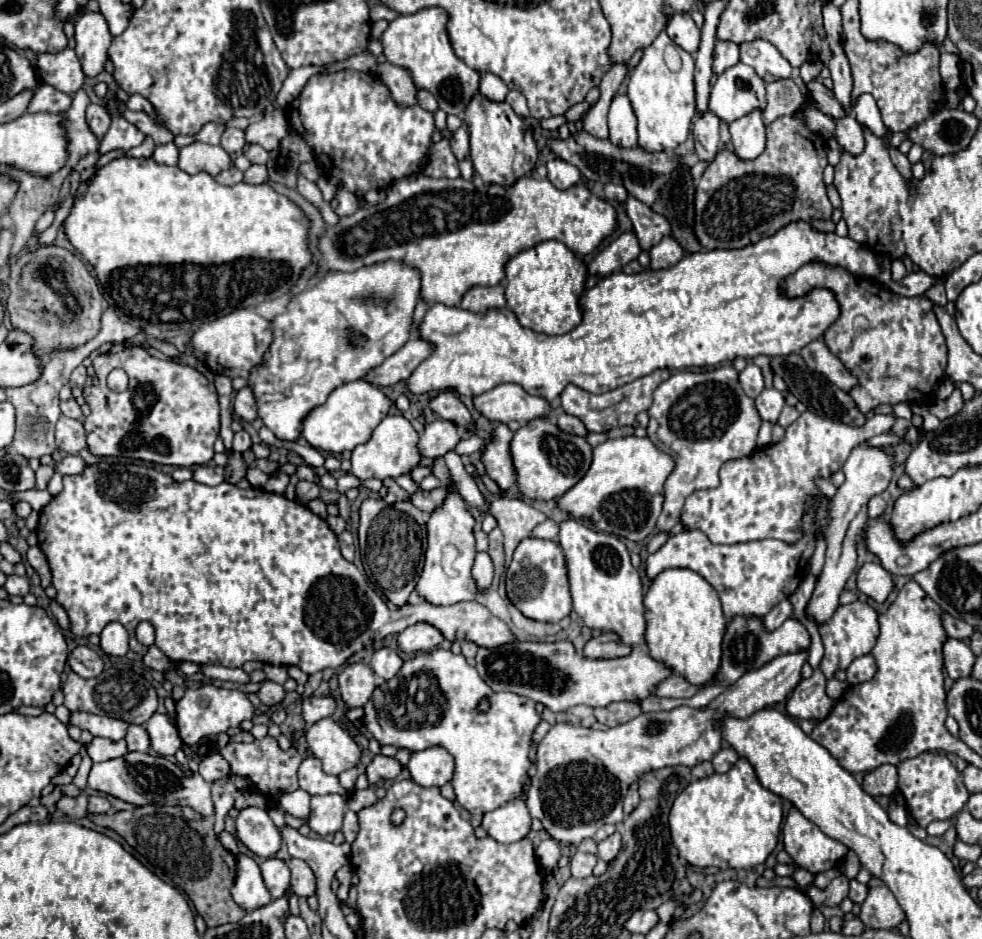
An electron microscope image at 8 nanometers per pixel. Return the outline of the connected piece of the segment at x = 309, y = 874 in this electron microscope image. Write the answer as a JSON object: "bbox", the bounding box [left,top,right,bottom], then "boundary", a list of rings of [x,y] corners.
{"bbox":[288,860,316,896],"boundary":[[[288,860],[288,868],[292,872],[292,892],[296,896],[312,896],[316,892],[316,876],[312,868],[304,860]]]}

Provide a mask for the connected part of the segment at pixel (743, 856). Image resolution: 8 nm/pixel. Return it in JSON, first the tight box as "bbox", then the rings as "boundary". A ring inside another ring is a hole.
{"bbox":[670,758,782,868],"boundary":[[[740,758],[726,774],[694,780],[682,792],[682,806],[674,804],[670,838],[682,860],[694,866],[752,868],[764,864],[776,848],[782,824],[782,800],[760,786],[752,764]]]}

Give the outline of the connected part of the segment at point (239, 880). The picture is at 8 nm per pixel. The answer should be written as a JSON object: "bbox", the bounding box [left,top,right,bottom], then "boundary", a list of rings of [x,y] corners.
{"bbox":[232,854,272,910],"boundary":[[[246,854],[236,856],[236,882],[232,886],[232,898],[244,910],[266,906],[272,900],[256,860]]]}

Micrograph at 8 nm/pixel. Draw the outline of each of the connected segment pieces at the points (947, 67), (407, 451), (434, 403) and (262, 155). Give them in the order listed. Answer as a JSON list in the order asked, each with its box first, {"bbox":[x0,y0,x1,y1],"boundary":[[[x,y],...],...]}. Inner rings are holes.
[{"bbox":[940,52,960,90],"boundary":[[[944,52],[940,54],[940,76],[948,90],[956,90],[960,86],[960,58],[958,54]]]},{"bbox":[350,414,420,480],"boundary":[[[402,414],[386,416],[374,430],[370,442],[360,444],[352,450],[352,468],[350,472],[362,480],[366,478],[398,478],[402,474],[412,472],[420,464],[420,450],[418,450],[418,432]]]},{"bbox":[428,390,474,430],"boundary":[[[444,390],[444,392],[438,392],[434,398],[430,398],[428,406],[432,408],[432,412],[444,420],[450,420],[462,428],[468,428],[468,430],[474,430],[474,422],[472,422],[472,416],[468,412],[468,408],[462,404],[462,400],[450,392],[450,390]]]},{"bbox":[244,144,268,164],"boundary":[[[248,144],[246,150],[244,150],[244,156],[252,164],[266,164],[266,160],[268,160],[268,152],[262,146],[258,146],[258,144]]]}]

